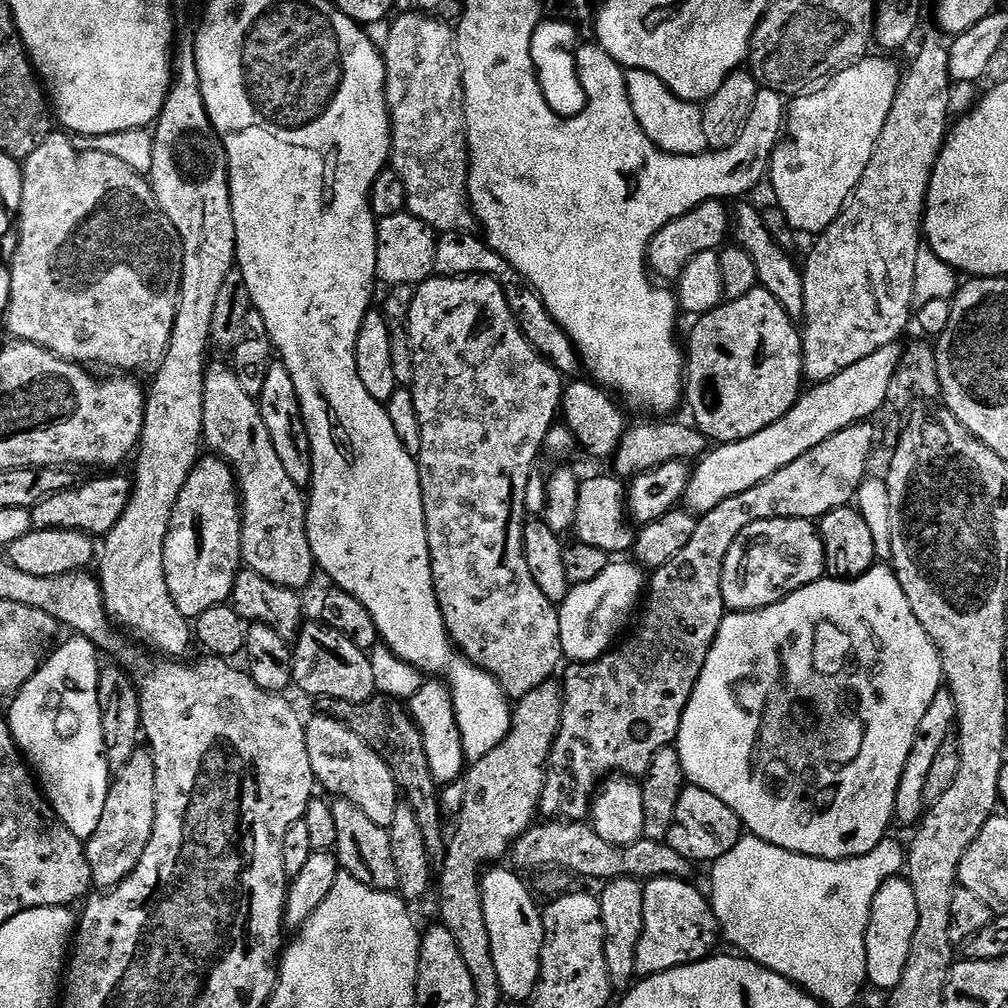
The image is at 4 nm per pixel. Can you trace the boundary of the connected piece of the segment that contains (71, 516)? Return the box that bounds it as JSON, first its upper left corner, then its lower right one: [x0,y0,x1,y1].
[31,474,133,538]

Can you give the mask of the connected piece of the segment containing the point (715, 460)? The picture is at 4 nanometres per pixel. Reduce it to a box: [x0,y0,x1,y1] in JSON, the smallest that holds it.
[684,343,904,514]

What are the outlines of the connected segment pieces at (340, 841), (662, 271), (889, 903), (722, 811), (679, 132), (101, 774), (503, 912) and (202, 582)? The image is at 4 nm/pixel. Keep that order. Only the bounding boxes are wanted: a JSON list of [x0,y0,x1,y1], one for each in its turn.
[[331,798,398,892],[646,200,730,282],[866,878,918,990],[666,786,742,862],[624,68,709,156],[6,635,110,841],[481,866,544,1001],[164,454,243,618]]

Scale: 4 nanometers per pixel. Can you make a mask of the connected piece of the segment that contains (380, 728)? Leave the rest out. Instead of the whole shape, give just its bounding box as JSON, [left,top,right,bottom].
[319,694,446,857]

